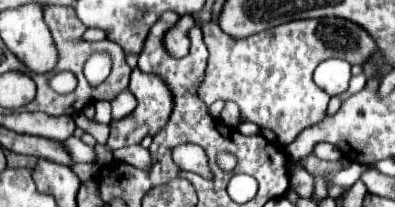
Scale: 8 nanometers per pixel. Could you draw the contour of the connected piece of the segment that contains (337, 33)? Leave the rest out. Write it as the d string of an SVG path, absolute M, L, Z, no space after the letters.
M342 17L298 19L286 25L278 25L274 29L264 29L262 33L250 35L246 39L230 39L214 21L206 21L202 23L202 35L210 55L202 85L198 87L198 97L202 97L202 101L208 105L218 99L234 101L240 107L246 121L256 123L260 129L274 131L282 145L290 145L306 127L316 125L318 121L324 119L324 111L328 107L330 97L326 97L326 93L312 81L312 73L322 61L338 57L348 61L350 65L364 67L378 51L374 39L366 33L366 29Z

